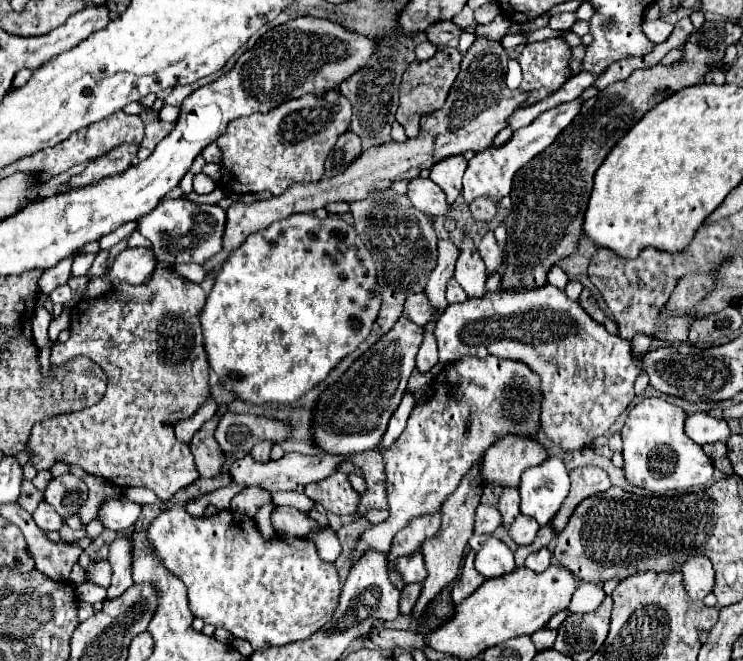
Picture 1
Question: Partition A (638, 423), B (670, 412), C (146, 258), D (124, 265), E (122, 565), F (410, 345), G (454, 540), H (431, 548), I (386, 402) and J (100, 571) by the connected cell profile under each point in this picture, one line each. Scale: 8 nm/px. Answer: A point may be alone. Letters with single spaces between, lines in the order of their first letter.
A B
C D
E
F I
G H
J

